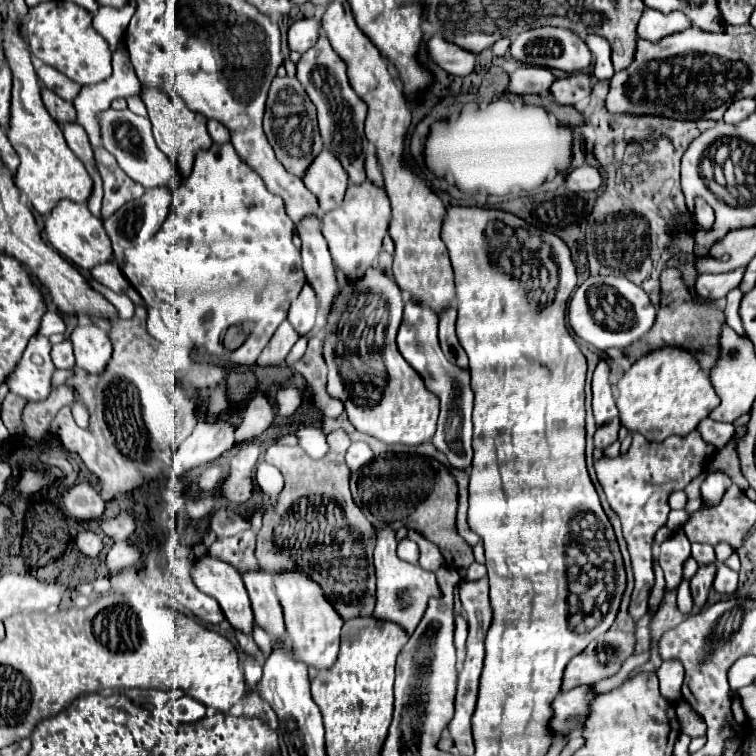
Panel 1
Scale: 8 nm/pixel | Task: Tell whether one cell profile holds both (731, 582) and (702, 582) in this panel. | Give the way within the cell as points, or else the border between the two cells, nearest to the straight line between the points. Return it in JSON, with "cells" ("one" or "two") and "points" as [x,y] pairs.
{"cells":"two","points":[[712,590],[715,573],[717,572],[717,563]]}

